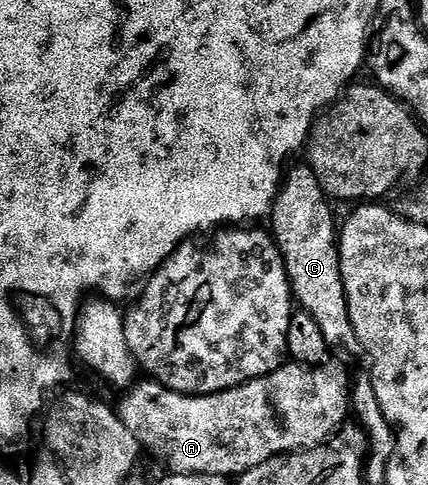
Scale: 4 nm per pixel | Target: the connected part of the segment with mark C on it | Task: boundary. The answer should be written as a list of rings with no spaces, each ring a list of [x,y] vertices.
[[[302,164],[292,170],[278,193],[272,211],[272,233],[286,257],[290,289],[297,305],[316,319],[324,332],[327,347],[334,348],[354,338],[354,325],[350,323],[338,255],[340,222],[334,219],[331,199],[309,165]]]

